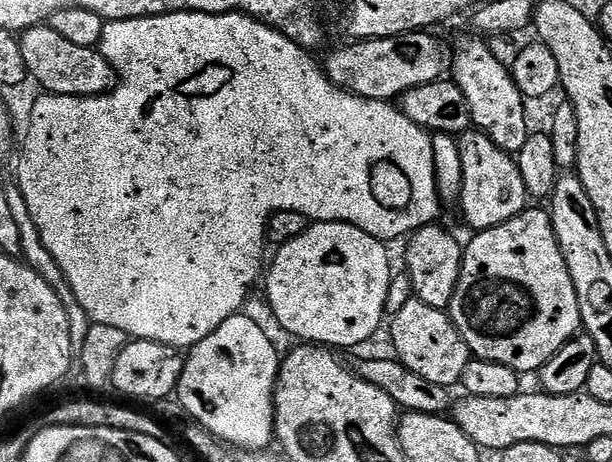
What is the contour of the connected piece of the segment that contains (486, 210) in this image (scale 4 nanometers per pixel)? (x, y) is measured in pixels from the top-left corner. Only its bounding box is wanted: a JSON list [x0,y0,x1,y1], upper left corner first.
[457,129,525,232]

